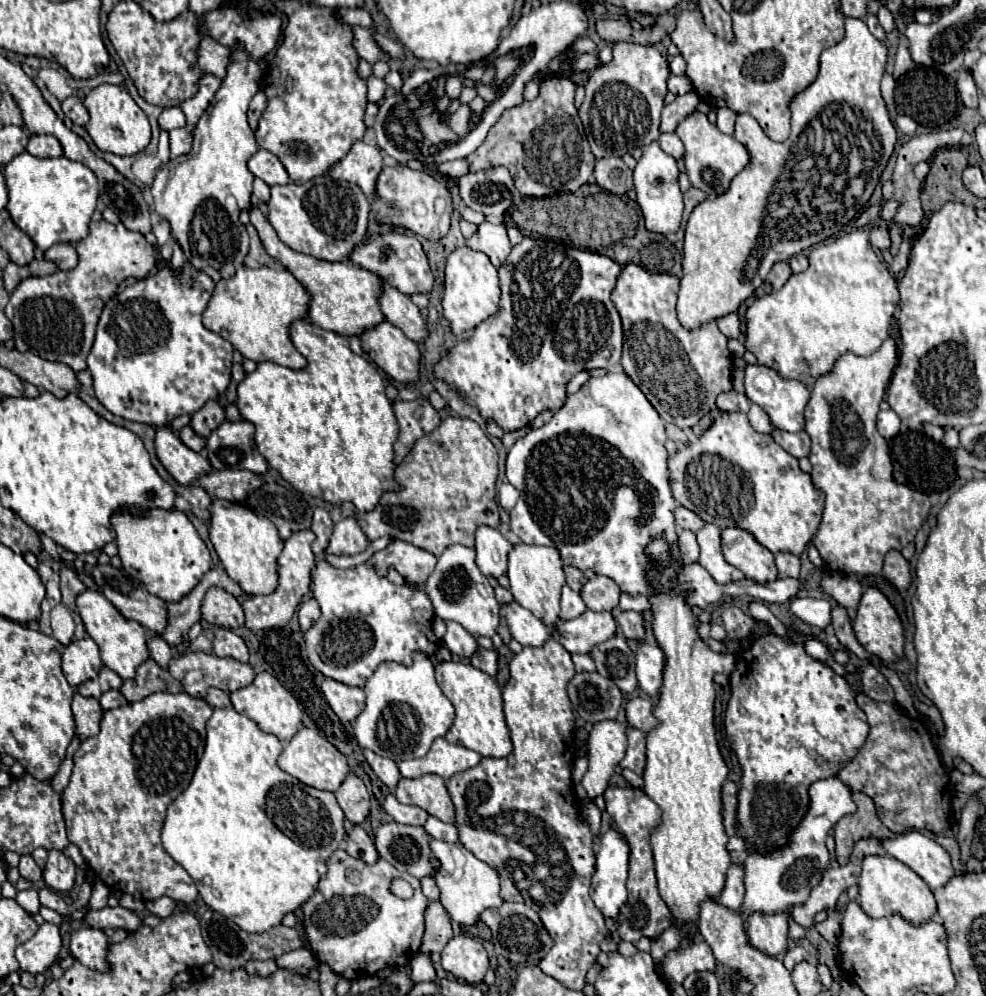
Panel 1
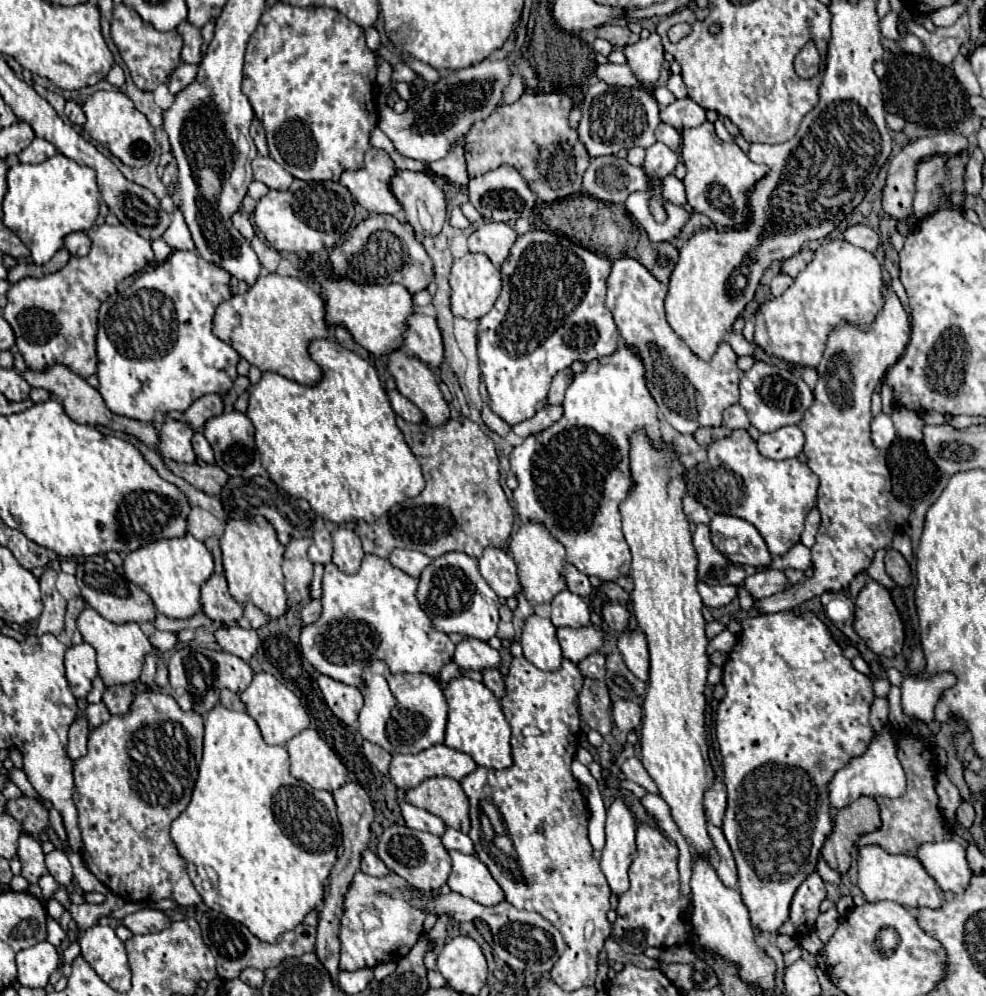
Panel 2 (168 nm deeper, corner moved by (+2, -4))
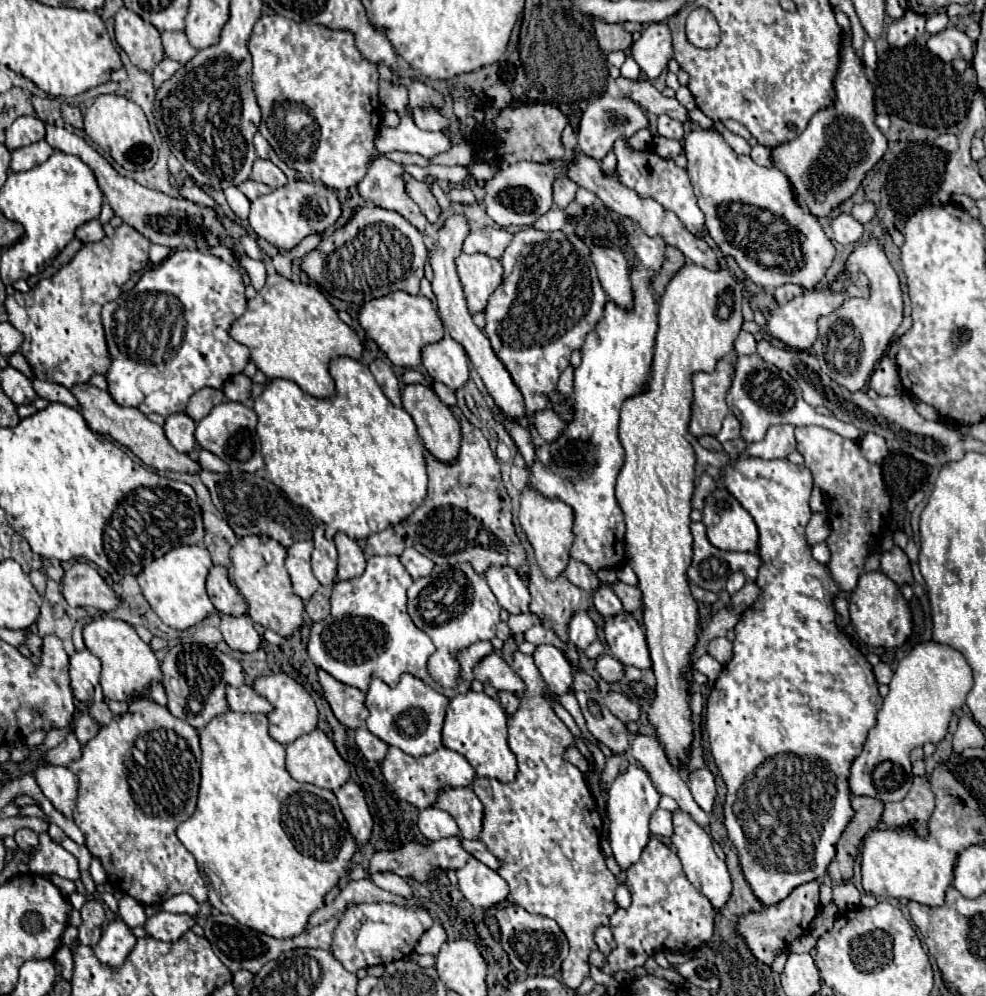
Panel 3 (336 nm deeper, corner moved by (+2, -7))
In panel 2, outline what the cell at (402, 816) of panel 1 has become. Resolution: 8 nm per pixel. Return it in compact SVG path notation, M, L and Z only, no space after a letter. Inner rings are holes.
M400 804L400 810L402 810L402 816L406 820L406 826L412 830L426 830L426 832L436 834L436 836L442 836L446 830L444 820L428 810L416 808L412 804Z

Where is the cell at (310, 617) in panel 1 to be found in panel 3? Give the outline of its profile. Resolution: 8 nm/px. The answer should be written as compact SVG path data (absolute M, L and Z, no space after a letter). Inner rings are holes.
M314 593L308 601L306 601L306 613L312 621L320 621L324 619L328 613L330 613L330 601L328 597L320 595L320 593Z

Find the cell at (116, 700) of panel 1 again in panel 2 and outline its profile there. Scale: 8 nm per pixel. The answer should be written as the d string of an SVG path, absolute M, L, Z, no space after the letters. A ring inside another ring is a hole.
M102 702L100 704L88 704L86 710L84 710L84 716L86 716L90 728L98 728L100 724L110 720L110 712L104 708Z

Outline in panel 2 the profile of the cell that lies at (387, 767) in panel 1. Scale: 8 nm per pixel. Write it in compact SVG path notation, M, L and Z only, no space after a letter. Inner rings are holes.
M364 740L364 756L366 756L366 760L372 764L372 766L376 766L382 774L388 774L388 766L390 766L390 752L388 750L384 750L384 748L380 748L380 746L376 746L376 744L372 744L372 742L368 742L368 740Z

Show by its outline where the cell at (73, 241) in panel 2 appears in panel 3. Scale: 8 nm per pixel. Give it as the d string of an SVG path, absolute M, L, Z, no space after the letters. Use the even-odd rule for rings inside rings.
M98 219L84 223L76 231L76 239L80 239L82 243L94 243L94 241L100 241L102 237L104 237L104 231L102 231L102 225Z

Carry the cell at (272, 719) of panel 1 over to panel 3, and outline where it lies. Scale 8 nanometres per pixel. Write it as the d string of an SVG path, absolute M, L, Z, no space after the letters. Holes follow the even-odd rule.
M284 673L256 677L254 683L252 683L252 687L254 687L254 691L258 695L264 695L264 699L268 699L268 703L272 703L272 707L274 707L268 713L268 723L270 723L270 735L278 743L288 745L288 743L296 741L300 735L306 735L306 733L310 733L310 731L316 729L318 709L316 709L312 697L306 693L306 689L300 683L296 683L292 677L288 677Z

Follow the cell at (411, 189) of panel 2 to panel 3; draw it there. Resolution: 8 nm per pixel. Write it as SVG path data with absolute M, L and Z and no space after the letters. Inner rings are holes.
M410 179L406 183L406 191L408 191L408 197L420 207L422 215L430 221L430 223L436 223L438 221L438 215L440 215L440 207L436 203L436 197L432 195L430 191L430 185L424 183L424 181L416 181L416 179Z

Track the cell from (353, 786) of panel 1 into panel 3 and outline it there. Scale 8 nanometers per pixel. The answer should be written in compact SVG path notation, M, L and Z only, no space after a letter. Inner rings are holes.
M346 781L336 791L336 797L338 797L340 811L348 823L348 829L352 831L356 845L362 847L370 839L370 833L372 833L372 815L364 801L362 789L354 781Z

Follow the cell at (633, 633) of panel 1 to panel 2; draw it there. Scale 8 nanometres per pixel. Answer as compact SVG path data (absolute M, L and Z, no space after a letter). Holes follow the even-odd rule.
M604 602L602 604L602 618L616 632L624 632L626 626L628 626L630 612L626 610L626 606L622 606L618 602Z

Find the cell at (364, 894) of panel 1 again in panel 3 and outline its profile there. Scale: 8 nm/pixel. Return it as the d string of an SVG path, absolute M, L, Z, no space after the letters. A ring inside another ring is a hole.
M392 903L352 905L342 915L332 941L332 955L346 971L356 973L372 965L386 965L410 955L424 931L432 927L432 917L424 909L406 909Z

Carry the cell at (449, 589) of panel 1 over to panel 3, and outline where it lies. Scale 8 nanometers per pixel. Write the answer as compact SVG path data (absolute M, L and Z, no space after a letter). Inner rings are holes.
M470 563L436 565L432 575L420 577L412 583L408 589L408 613L414 625L428 633L438 649L428 661L428 671L442 687L454 687L458 683L458 665L452 651L496 637L500 609L502 607L490 591L484 575L476 573Z

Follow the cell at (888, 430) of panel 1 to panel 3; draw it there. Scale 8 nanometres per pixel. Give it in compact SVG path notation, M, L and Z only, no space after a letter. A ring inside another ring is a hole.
M866 433L866 437L860 441L860 447L862 447L864 457L872 463L880 463L888 455L886 439L876 433Z

